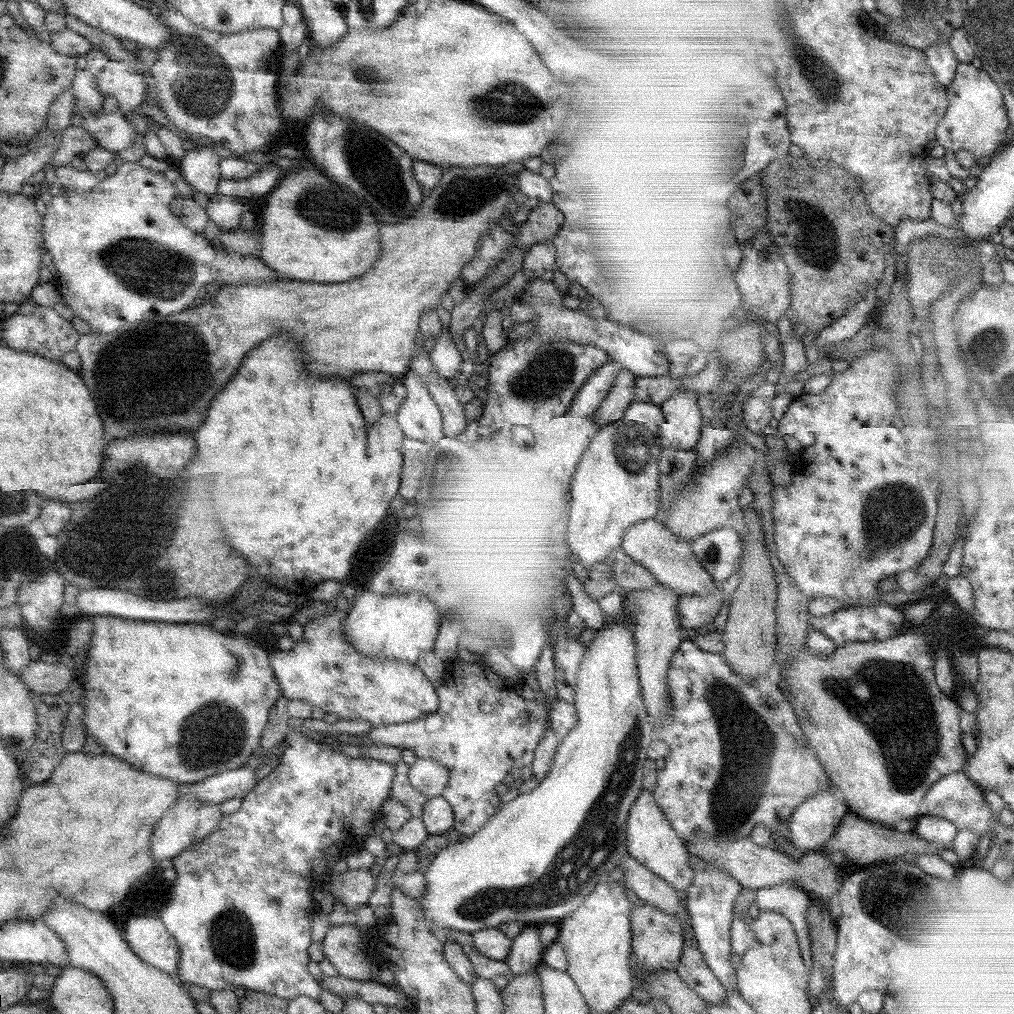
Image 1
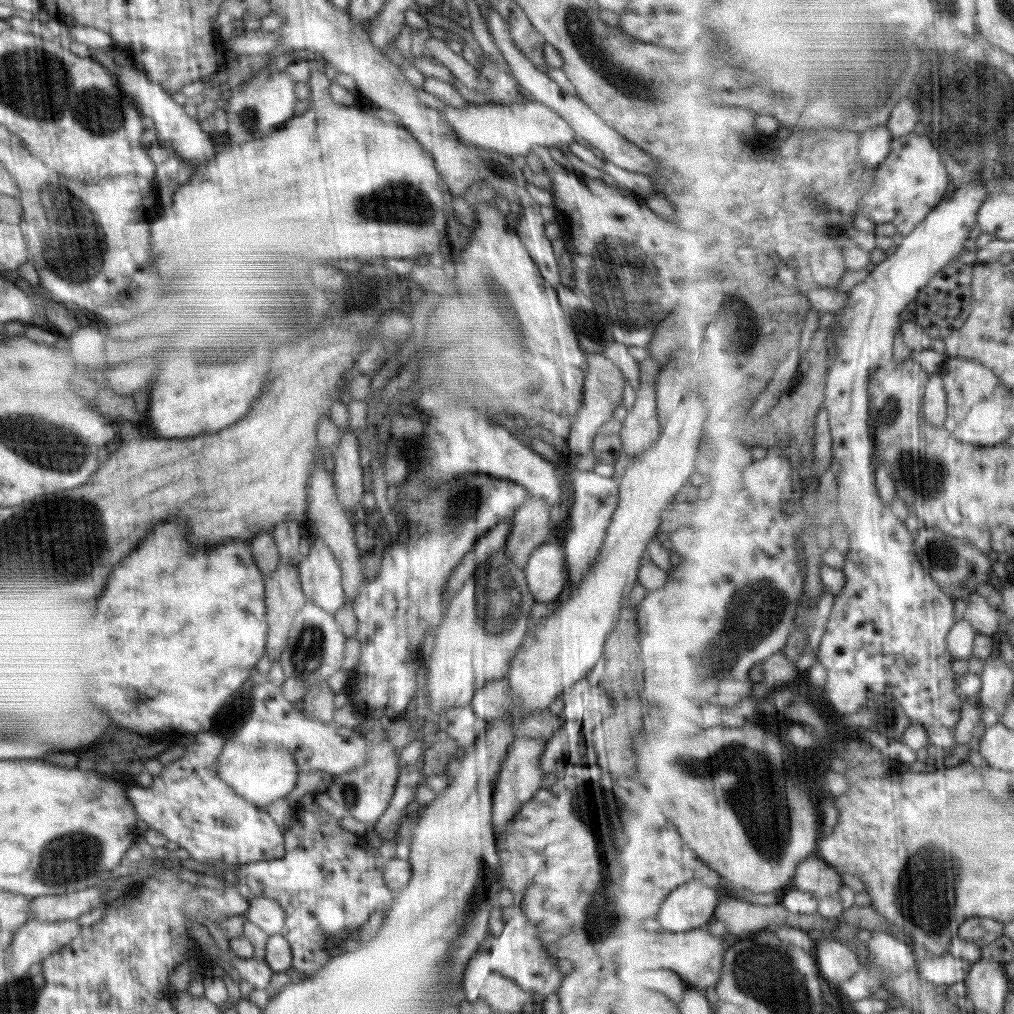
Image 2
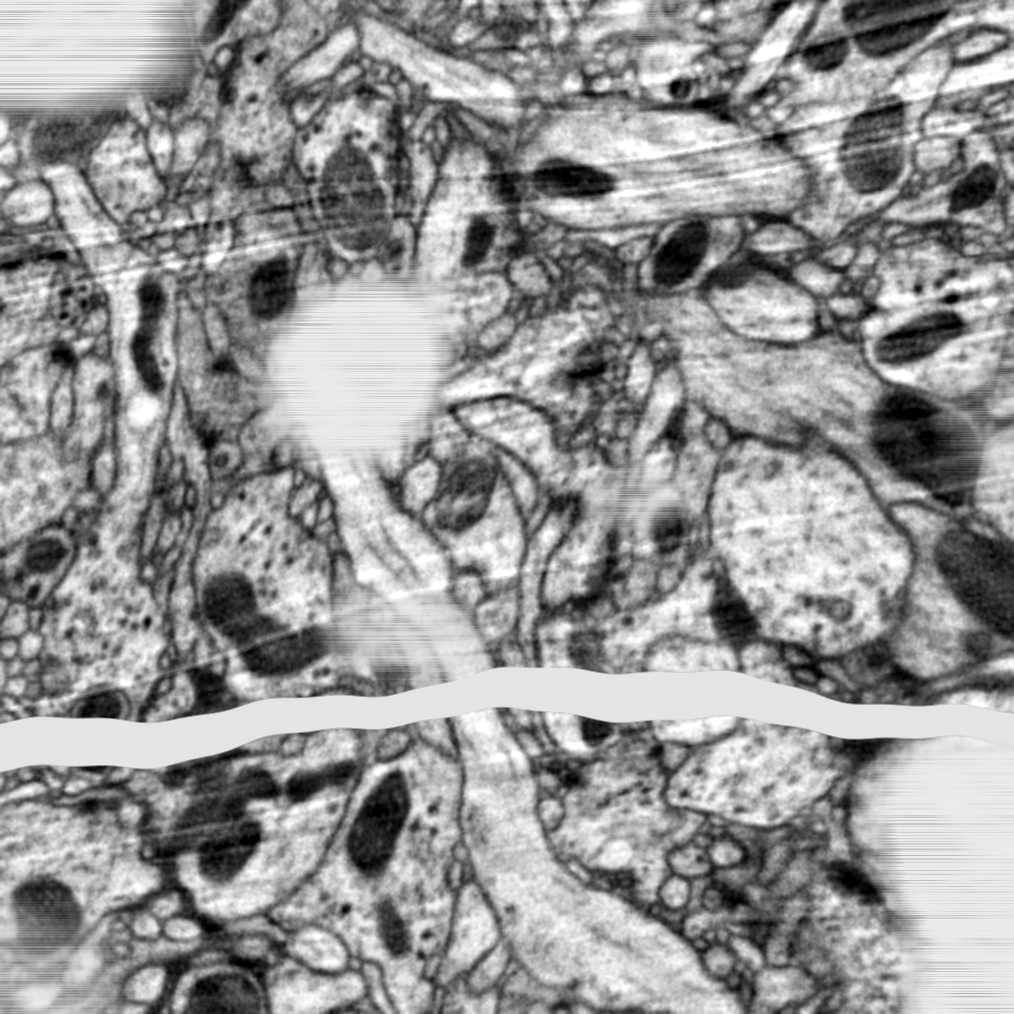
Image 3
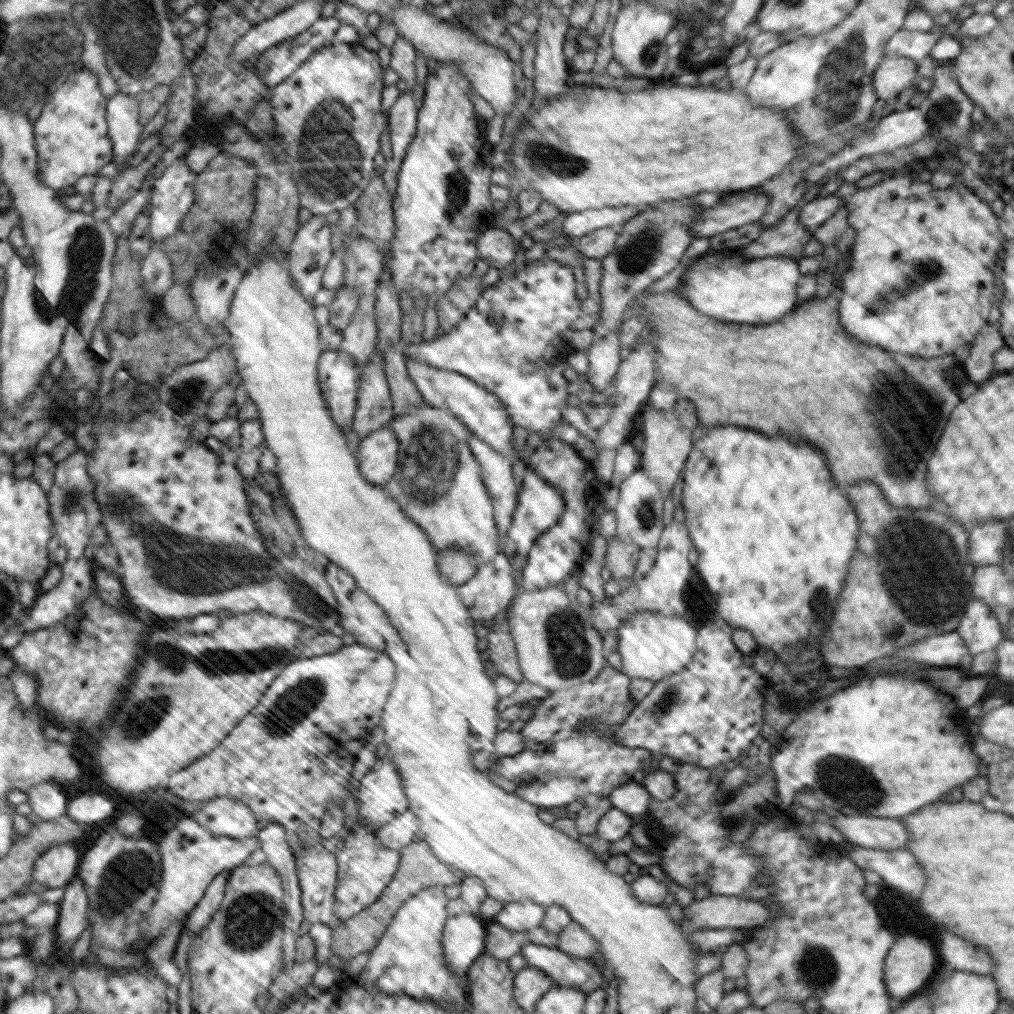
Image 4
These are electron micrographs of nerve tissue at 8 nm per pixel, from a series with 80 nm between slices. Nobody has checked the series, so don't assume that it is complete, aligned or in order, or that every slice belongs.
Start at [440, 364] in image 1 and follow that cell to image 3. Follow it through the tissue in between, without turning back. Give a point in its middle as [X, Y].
[640, 367]

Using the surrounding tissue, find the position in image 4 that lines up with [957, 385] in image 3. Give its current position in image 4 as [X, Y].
[941, 339]

